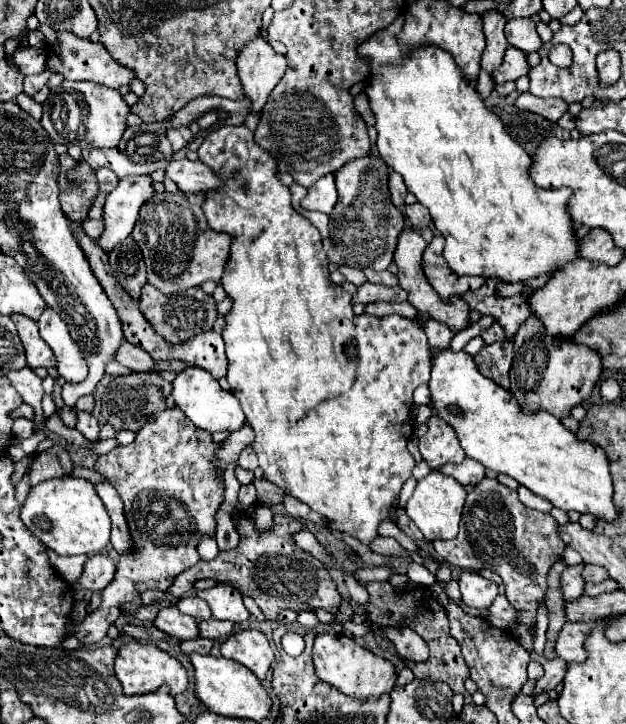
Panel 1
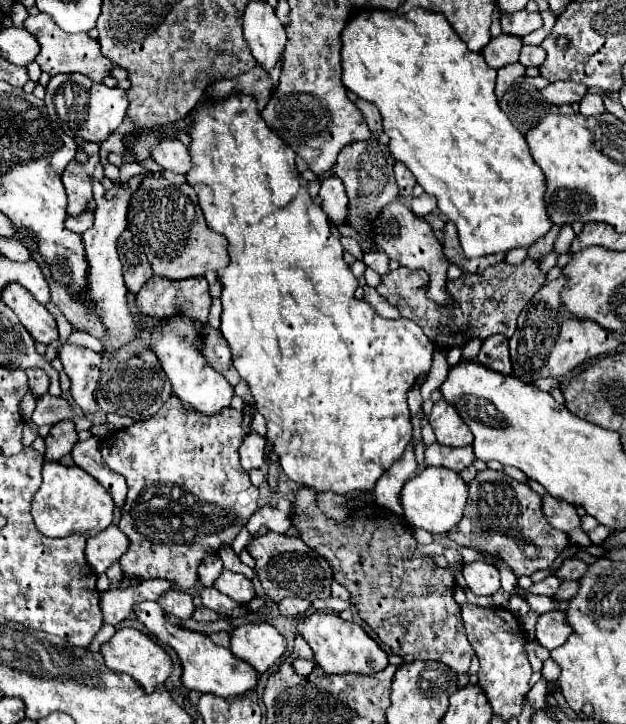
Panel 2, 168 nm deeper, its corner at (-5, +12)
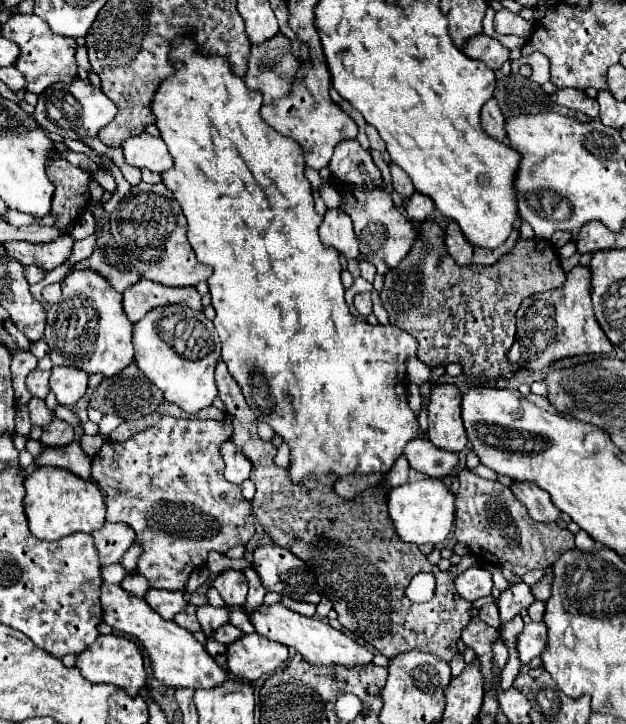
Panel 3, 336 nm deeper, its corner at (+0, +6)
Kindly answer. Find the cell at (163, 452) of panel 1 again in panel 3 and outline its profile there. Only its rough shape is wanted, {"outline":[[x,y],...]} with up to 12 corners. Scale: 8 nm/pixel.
{"outline":[[163,416],[107,440],[93,480],[137,574],[185,592],[255,534],[223,478],[233,424]]}

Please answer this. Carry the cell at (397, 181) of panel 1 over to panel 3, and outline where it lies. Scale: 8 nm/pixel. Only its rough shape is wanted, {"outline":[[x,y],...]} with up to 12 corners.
{"outline":[[389,164],[393,188],[399,196],[413,196],[411,178],[397,166]]}

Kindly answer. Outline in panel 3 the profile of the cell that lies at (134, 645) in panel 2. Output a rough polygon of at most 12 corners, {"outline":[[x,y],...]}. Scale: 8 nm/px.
{"outline":[[119,634],[99,636],[77,656],[89,682],[147,688],[139,646]]}

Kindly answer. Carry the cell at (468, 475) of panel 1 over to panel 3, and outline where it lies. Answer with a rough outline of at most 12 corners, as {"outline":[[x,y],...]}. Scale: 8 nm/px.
{"outline":[[427,438],[405,446],[409,466],[445,478],[459,454],[435,448]]}

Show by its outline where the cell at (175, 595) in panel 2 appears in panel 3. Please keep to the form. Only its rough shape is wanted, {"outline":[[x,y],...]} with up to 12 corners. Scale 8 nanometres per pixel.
{"outline":[[149,590],[147,604],[165,620],[187,606],[183,592]]}

